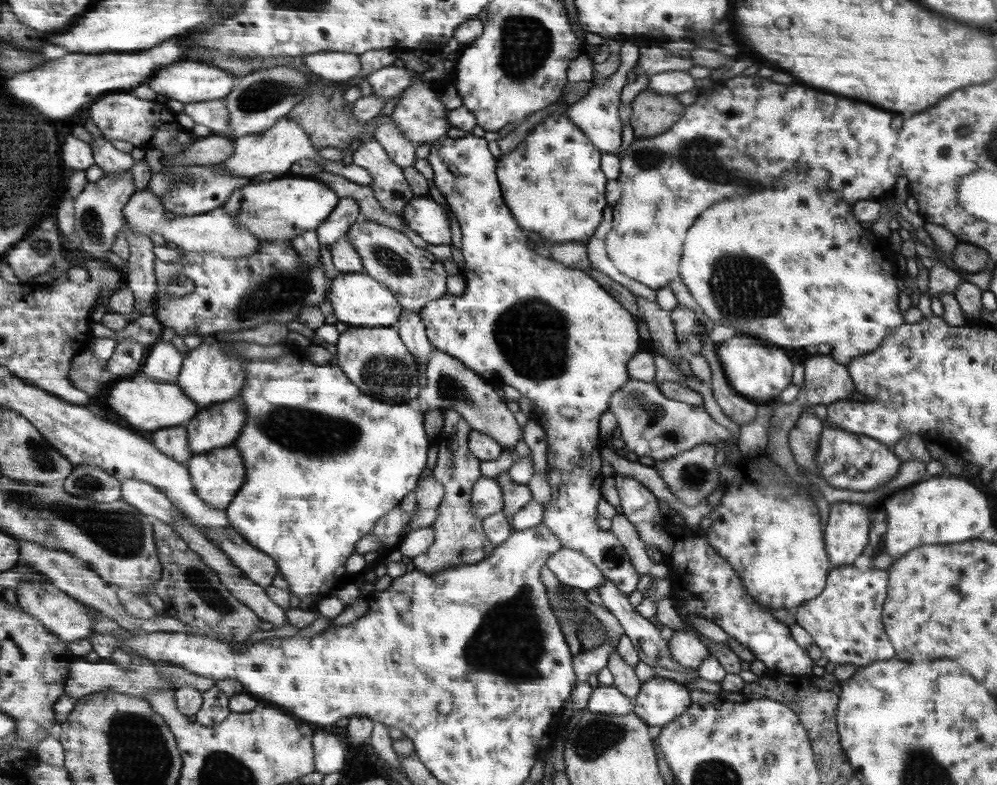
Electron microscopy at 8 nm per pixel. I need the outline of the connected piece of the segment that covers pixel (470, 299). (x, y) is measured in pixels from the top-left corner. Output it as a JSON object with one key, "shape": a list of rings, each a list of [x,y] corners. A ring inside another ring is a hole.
{"shape":[[[471,132],[460,138],[450,138],[442,136],[438,140],[435,140],[430,146],[430,153],[427,157],[427,162],[432,166],[434,172],[434,182],[440,190],[442,196],[446,199],[449,206],[449,210],[454,213],[456,220],[461,228],[462,233],[462,254],[466,261],[466,266],[463,270],[460,269],[460,275],[464,277],[467,287],[465,293],[462,296],[454,296],[452,294],[444,294],[440,299],[436,299],[425,304],[424,309],[420,310],[420,317],[422,322],[425,324],[427,337],[436,349],[440,349],[442,352],[450,353],[450,356],[456,357],[462,361],[462,364],[468,366],[474,372],[478,373],[478,376],[489,381],[494,386],[512,386],[520,392],[521,396],[530,398],[534,405],[532,418],[544,428],[546,432],[546,444],[547,444],[547,481],[550,486],[551,497],[550,500],[545,504],[543,524],[548,526],[550,532],[554,532],[554,536],[561,540],[563,551],[574,550],[580,552],[584,557],[587,557],[592,563],[594,563],[600,570],[600,573],[612,582],[624,596],[629,597],[632,592],[637,591],[637,584],[640,580],[640,575],[634,570],[630,557],[620,543],[620,540],[612,534],[610,531],[601,530],[596,524],[598,520],[598,503],[603,499],[600,487],[604,477],[600,474],[600,469],[603,465],[603,460],[598,456],[598,450],[600,450],[600,430],[598,430],[598,420],[600,416],[604,414],[606,410],[606,404],[610,400],[612,393],[622,386],[629,378],[626,364],[630,358],[640,350],[640,336],[638,336],[638,328],[636,328],[636,322],[634,318],[604,290],[600,288],[600,284],[595,279],[584,274],[582,269],[572,270],[572,268],[566,267],[548,258],[542,258],[538,256],[532,248],[528,248],[528,240],[522,232],[522,227],[517,223],[517,219],[513,216],[512,210],[506,204],[504,199],[504,193],[501,191],[501,185],[496,180],[496,158],[490,154],[488,150],[488,142],[484,137],[474,136]],[[562,408],[576,408],[578,410],[578,416],[570,418],[570,416],[564,416],[562,414]]]}

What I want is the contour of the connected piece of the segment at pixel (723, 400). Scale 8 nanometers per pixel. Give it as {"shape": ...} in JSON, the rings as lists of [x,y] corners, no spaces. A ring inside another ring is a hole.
{"shape":[[[709,333],[708,337],[701,338],[701,343],[703,357],[708,361],[711,370],[713,395],[720,408],[722,408],[722,412],[740,427],[752,422],[758,404],[741,397],[730,386],[717,355],[718,344],[709,337]]]}

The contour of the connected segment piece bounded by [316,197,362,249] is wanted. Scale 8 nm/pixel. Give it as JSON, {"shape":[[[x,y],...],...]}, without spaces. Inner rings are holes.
{"shape":[[[352,197],[341,198],[329,218],[316,230],[319,243],[330,249],[348,233],[350,226],[361,218],[358,203]]]}

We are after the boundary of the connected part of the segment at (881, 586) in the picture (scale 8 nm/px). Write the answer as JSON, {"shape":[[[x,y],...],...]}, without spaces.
{"shape":[[[854,565],[834,567],[826,580],[825,590],[815,599],[802,603],[797,607],[797,625],[801,626],[813,638],[813,643],[820,648],[823,656],[836,665],[855,664],[865,667],[876,661],[895,658],[893,644],[885,631],[884,604],[887,597],[888,571],[871,568],[860,571]]]}

